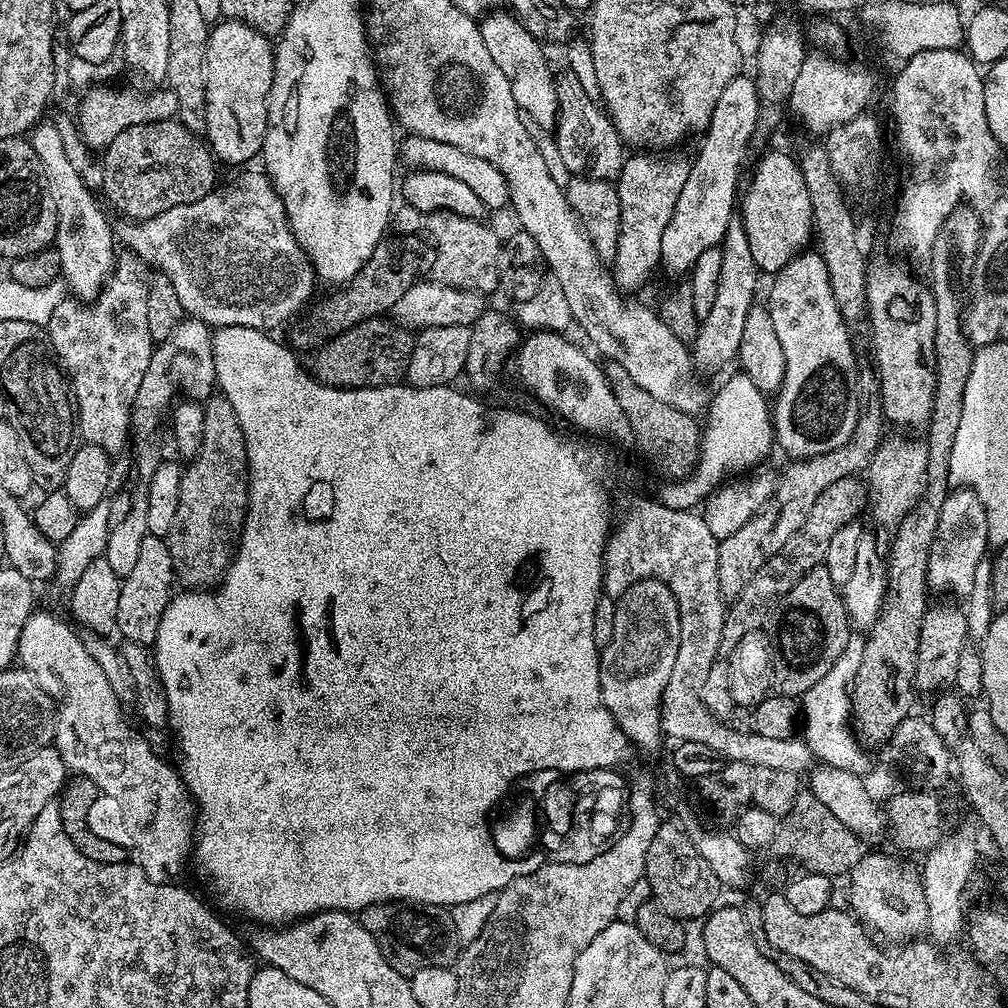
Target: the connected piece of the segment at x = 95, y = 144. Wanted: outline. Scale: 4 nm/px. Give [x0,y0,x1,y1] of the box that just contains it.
[74,86,180,150]

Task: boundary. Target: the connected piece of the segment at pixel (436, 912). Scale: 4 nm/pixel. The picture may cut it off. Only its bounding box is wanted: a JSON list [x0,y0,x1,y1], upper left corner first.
[358,902,462,978]

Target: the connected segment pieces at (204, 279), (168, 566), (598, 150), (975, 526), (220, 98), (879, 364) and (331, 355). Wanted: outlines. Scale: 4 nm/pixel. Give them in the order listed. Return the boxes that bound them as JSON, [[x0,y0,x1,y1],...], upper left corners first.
[[114,172,313,330],[116,534,174,646],[554,74,626,181],[927,486,990,598],[204,18,274,165],[866,263,936,430],[310,316,416,388]]

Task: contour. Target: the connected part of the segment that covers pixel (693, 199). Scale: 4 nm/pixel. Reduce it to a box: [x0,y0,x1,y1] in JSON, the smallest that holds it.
[660,75,761,273]

